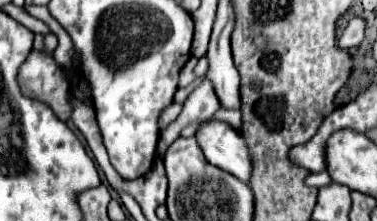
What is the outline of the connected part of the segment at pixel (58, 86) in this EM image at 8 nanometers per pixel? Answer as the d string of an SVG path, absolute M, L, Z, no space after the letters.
M33 50L19 70L19 86L25 96L47 102L61 120L69 120L69 84L51 56Z

